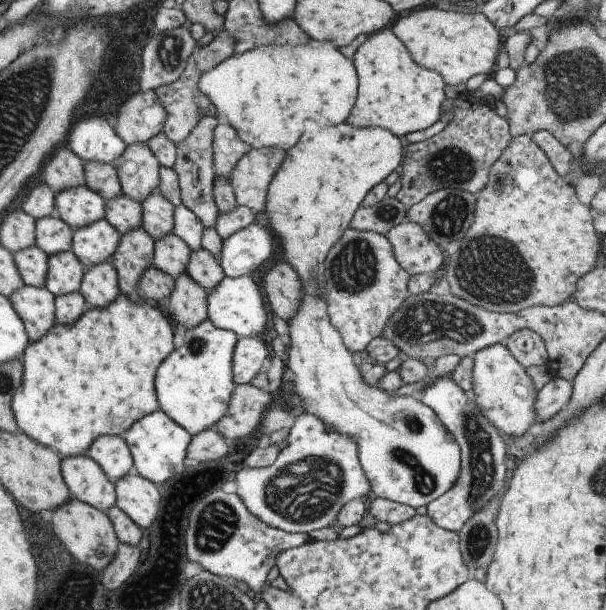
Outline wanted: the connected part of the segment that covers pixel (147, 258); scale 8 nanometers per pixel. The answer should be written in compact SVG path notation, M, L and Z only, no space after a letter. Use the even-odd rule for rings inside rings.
M141 228L129 230L119 238L109 262L115 268L120 294L130 297L147 268L153 266L154 242Z

